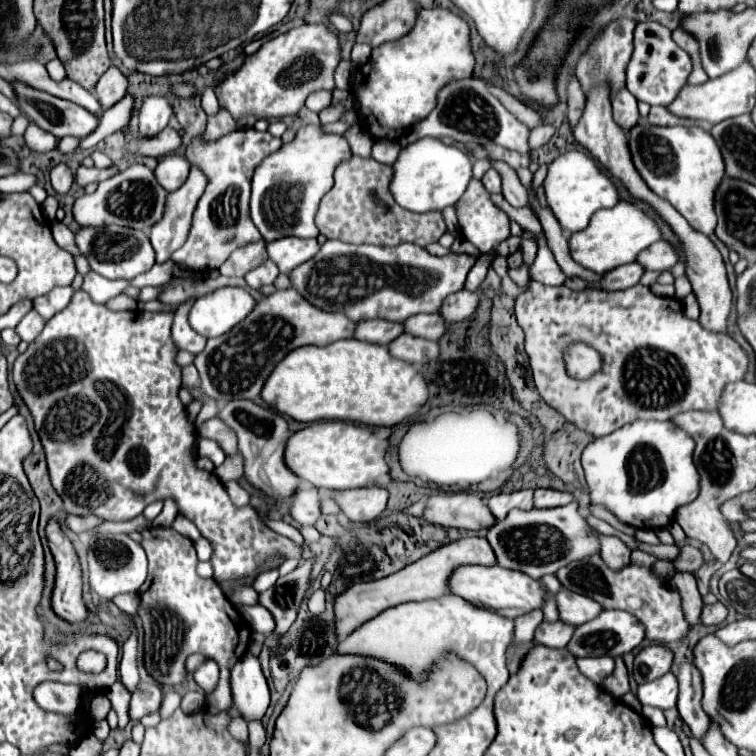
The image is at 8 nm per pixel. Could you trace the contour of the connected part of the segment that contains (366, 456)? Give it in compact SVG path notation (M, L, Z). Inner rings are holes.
M314 422L288 438L284 448L284 464L302 480L308 480L316 488L348 490L364 488L370 480L388 474L386 464L388 434L378 436L378 430L350 424L350 422Z

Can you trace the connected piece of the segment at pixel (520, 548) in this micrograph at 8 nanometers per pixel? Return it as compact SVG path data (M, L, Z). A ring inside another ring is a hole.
M574 500L572 504L566 506L558 506L558 508L550 508L550 510L512 510L504 520L500 520L498 524L494 524L490 528L490 546L498 558L498 564L502 568L510 568L510 570L520 570L524 574L528 574L530 578L538 580L546 574L556 574L560 568L564 568L564 564L574 562L574 560L582 560L584 556L594 556L600 554L600 532L596 532L586 518L578 512L578 502Z

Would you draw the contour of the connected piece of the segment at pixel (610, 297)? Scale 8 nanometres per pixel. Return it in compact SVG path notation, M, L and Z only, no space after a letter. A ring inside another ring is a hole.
M532 280L528 292L516 298L514 312L526 334L524 348L538 394L570 424L596 438L634 420L670 420L686 410L716 410L724 384L742 380L748 366L746 352L728 334L704 330L696 320L684 316L680 300L656 296L642 284L618 292L572 292L566 286L550 288ZM574 342L584 342L600 352L602 368L596 376L588 380L568 376L564 352Z

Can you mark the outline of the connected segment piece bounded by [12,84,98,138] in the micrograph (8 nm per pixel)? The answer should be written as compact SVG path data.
M12 84L16 106L42 130L52 132L56 138L88 136L96 126L98 118L76 106L72 102L50 96L36 88L26 88L26 84Z

